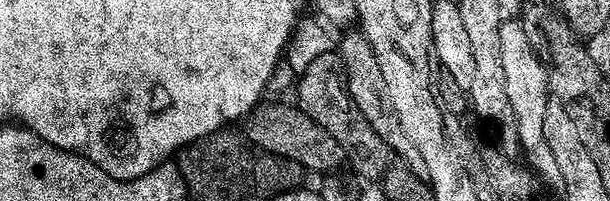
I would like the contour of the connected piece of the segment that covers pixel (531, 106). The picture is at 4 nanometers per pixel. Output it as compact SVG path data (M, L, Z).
M505 20L499 29L501 30L501 66L504 67L505 90L508 91L509 104L513 109L515 118L515 134L518 134L522 146L529 153L535 154L542 149L544 151L547 146L547 137L545 138L545 122L547 120L549 106L551 107L551 95L548 86L547 71L544 68L544 64L540 61L539 56L529 45L529 38L525 35L522 23Z

